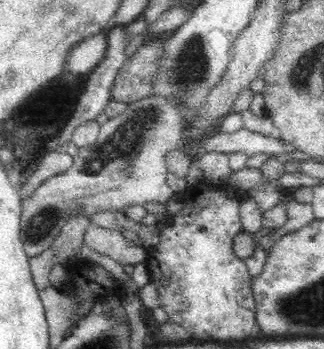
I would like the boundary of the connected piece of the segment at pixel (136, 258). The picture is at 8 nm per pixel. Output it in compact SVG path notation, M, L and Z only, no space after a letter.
M97 226L85 231L83 243L92 251L110 257L120 265L138 265L146 261L147 249L126 242L118 230Z

